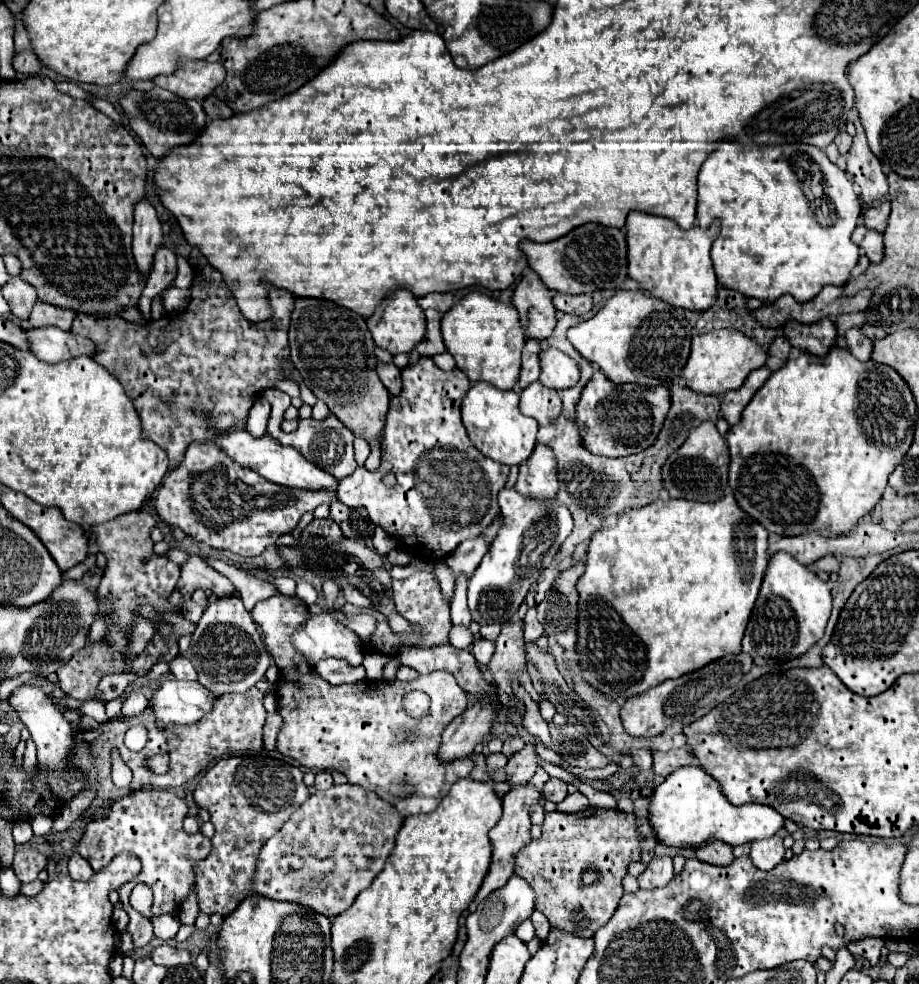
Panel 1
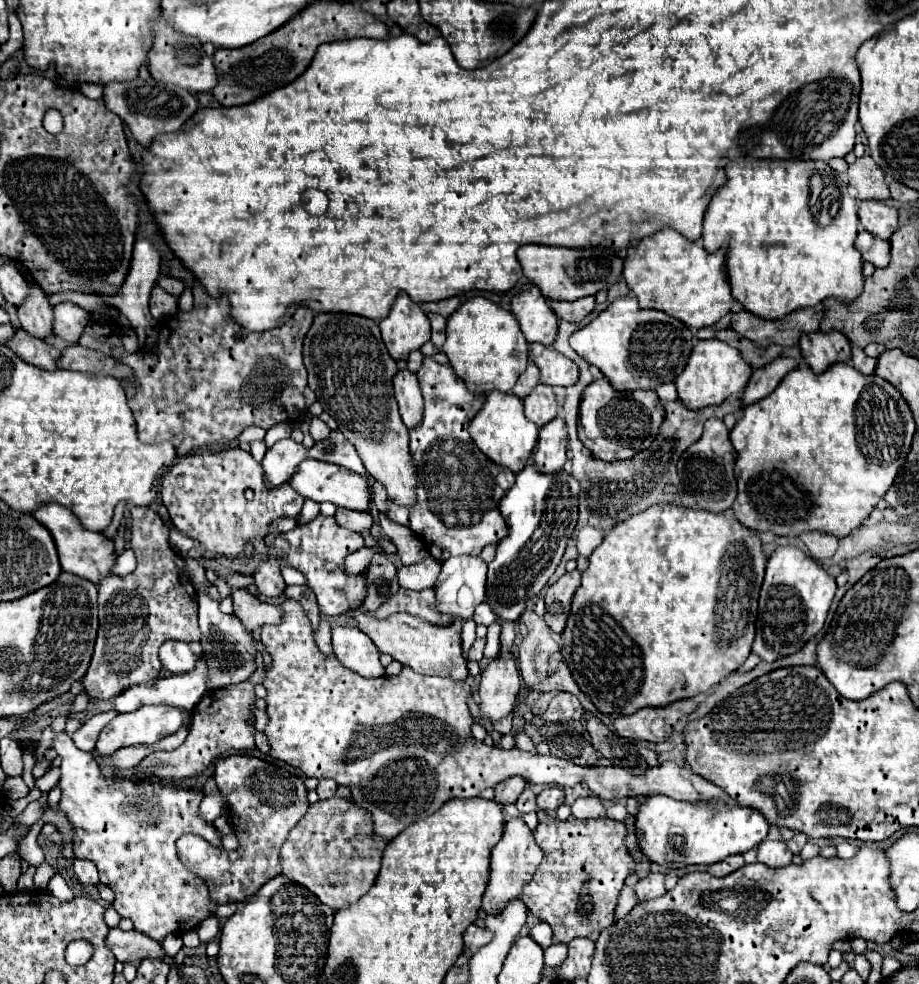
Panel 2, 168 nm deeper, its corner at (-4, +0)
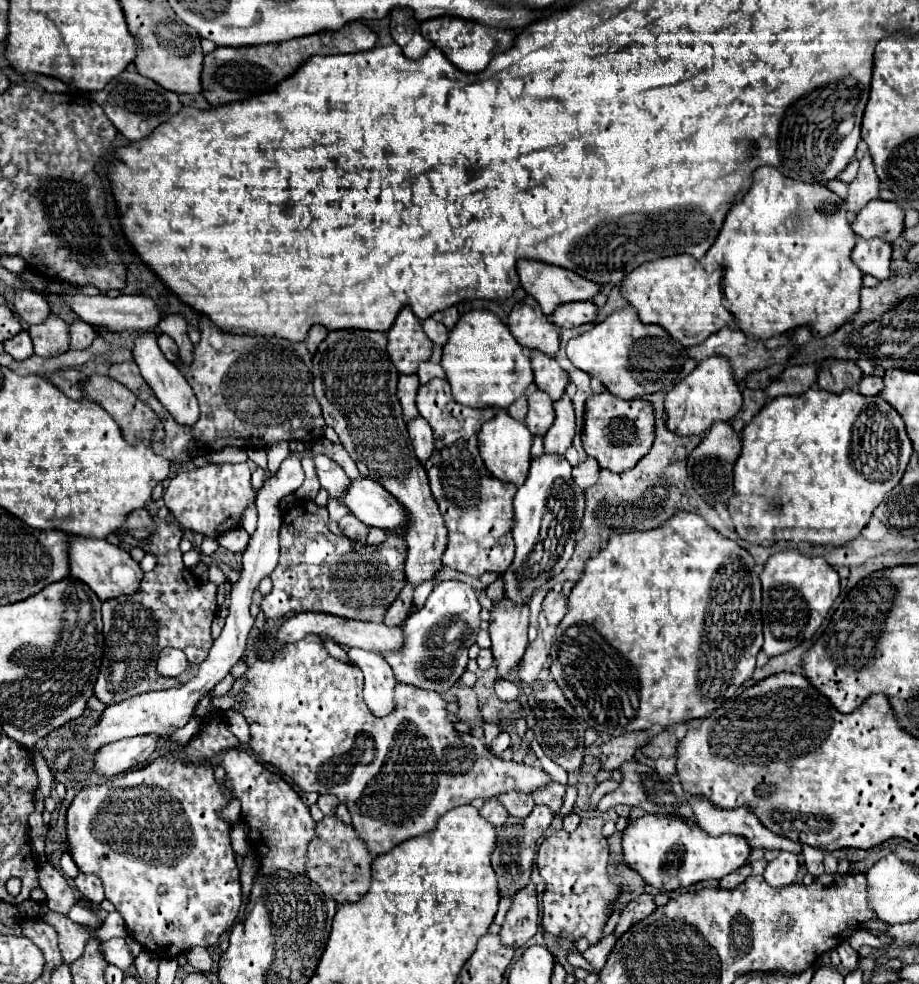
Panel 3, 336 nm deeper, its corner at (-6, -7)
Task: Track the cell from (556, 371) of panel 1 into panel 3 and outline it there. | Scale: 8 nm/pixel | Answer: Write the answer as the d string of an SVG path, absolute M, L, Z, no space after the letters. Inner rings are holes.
M532 351L530 361L534 371L534 383L538 385L538 389L546 391L552 401L558 401L566 393L566 387L570 383L568 371L564 371L554 357L544 355L542 351Z

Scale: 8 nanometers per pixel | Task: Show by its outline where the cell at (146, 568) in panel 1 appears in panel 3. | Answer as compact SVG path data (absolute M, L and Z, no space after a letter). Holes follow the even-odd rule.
M136 509L130 515L136 529L150 529L144 539L138 539L138 545L144 549L144 553L154 555L158 561L156 567L144 575L136 593L120 595L102 603L106 647L102 667L94 685L94 695L104 705L124 701L138 693L180 685L178 679L158 675L158 653L164 647L186 649L188 645L208 649L214 641L210 625L216 615L216 585L200 585L200 579L196 581L194 573L184 567L182 551L178 549L184 531L180 531L176 523L158 521L146 509Z

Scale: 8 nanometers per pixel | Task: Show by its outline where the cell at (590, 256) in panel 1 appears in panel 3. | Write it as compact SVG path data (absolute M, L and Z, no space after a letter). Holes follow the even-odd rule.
M520 259L520 263L516 265L518 275L520 275L520 285L526 289L526 293L530 293L542 307L544 315L550 315L558 305L564 303L572 303L572 301L592 301L604 287L582 279L578 273L558 267L558 265L550 265L550 263L542 263L542 261L530 261L530 259Z

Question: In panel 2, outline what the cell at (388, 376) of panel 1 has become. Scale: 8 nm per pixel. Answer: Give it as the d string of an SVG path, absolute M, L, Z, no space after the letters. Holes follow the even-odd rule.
M410 370L398 372L394 378L394 394L406 428L416 428L422 422L422 394L418 378Z

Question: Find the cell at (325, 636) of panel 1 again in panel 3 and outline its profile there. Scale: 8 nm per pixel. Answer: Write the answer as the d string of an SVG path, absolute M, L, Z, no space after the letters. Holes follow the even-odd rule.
M352 647L346 651L352 665L364 673L364 701L376 715L388 715L392 711L392 691L396 685L392 667L382 655Z

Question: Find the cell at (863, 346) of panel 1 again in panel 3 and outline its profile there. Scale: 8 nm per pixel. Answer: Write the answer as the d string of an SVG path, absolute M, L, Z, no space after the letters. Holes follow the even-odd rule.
M864 375L858 383L858 391L862 395L878 395L884 389L884 381L874 375Z

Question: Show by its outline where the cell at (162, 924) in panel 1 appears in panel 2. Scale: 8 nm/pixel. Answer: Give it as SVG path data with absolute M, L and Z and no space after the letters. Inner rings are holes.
M168 934L166 940L162 942L162 948L164 948L166 956L176 956L182 948L182 938L178 934Z

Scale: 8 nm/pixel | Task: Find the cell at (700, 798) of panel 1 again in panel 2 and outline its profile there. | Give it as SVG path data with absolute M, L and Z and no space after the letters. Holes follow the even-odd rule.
M664 794L650 796L636 814L636 832L642 854L656 864L666 864L668 868L680 868L690 864L716 864L726 856L744 854L756 848L768 834L770 824L766 818L742 806L706 806L706 804L690 804L678 802Z

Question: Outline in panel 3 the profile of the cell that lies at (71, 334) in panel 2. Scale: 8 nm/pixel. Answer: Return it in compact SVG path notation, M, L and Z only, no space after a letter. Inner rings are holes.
M80 319L70 323L70 349L86 349L94 337L96 337L96 331L88 323Z

